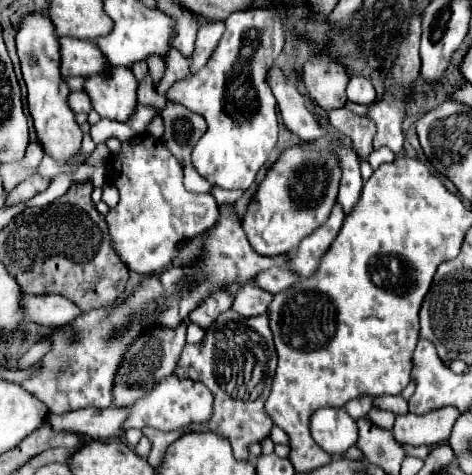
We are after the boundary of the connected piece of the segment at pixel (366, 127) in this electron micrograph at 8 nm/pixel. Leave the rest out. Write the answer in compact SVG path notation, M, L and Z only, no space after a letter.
M346 106L330 110L328 118L330 118L330 124L338 132L352 138L352 144L354 144L354 150L356 150L358 156L366 158L372 152L372 138L376 134L374 120L370 120L368 116L354 114Z

